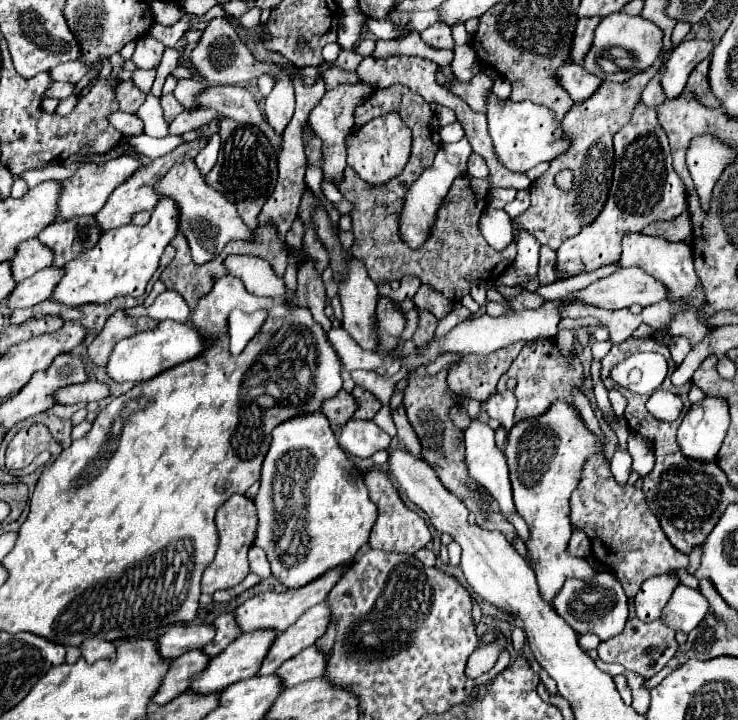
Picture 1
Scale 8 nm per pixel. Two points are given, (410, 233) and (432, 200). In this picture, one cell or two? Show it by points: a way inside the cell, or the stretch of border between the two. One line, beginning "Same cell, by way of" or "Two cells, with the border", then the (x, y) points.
Same cell, by way of (422, 201)

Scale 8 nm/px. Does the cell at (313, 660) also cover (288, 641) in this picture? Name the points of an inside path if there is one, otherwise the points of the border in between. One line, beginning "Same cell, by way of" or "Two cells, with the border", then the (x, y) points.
Two cells, with the border (275, 673), (275, 670), (285, 663), (285, 660), (290, 660), (299, 652), (305, 650), (305, 648), (315, 645)

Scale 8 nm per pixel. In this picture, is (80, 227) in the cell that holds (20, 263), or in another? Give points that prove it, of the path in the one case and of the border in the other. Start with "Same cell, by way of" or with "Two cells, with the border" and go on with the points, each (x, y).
Two cells, with the border (37, 237), (41, 244), (44, 244), (45, 246), (47, 246), (47, 248), (50, 248), (51, 252), (53, 252), (54, 260), (51, 266)

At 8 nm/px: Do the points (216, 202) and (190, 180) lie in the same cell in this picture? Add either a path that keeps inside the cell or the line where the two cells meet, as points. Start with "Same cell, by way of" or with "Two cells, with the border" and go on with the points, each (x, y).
Same cell, by way of (201, 193)

